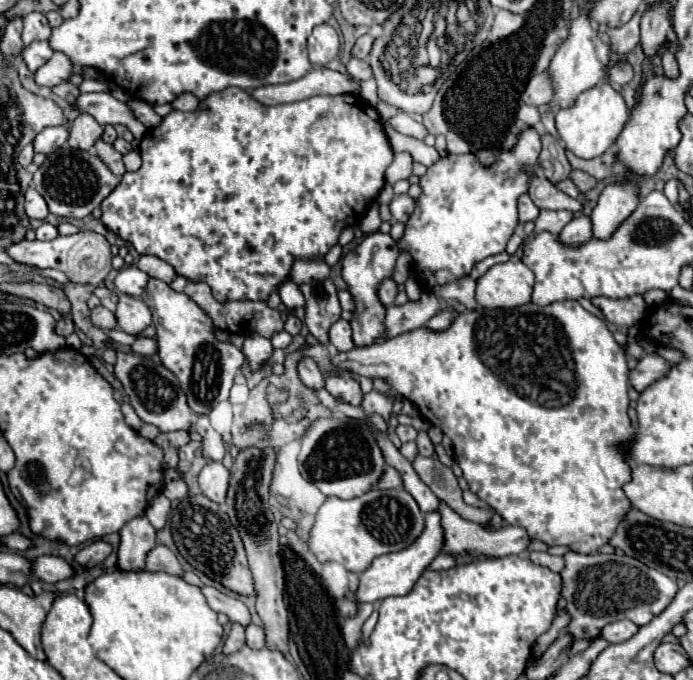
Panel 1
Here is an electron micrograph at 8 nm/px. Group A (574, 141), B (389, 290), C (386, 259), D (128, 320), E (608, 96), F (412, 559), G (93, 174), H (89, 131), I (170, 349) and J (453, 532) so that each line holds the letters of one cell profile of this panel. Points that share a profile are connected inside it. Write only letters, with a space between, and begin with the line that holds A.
A E
B
C
D
F
G
H
I
J

